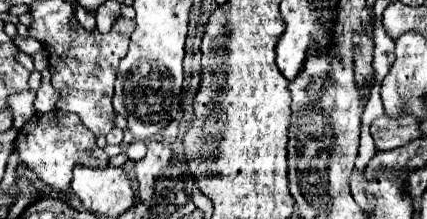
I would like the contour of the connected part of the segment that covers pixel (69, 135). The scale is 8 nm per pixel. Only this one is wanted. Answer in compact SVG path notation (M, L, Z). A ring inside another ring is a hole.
M54 109L50 113L34 113L30 121L26 121L24 127L18 131L16 143L18 143L20 161L52 189L64 193L68 193L70 189L72 169L76 165L84 165L90 169L108 167L108 155L104 153L104 149L96 145L96 137L82 125L76 113L66 113L60 109Z

